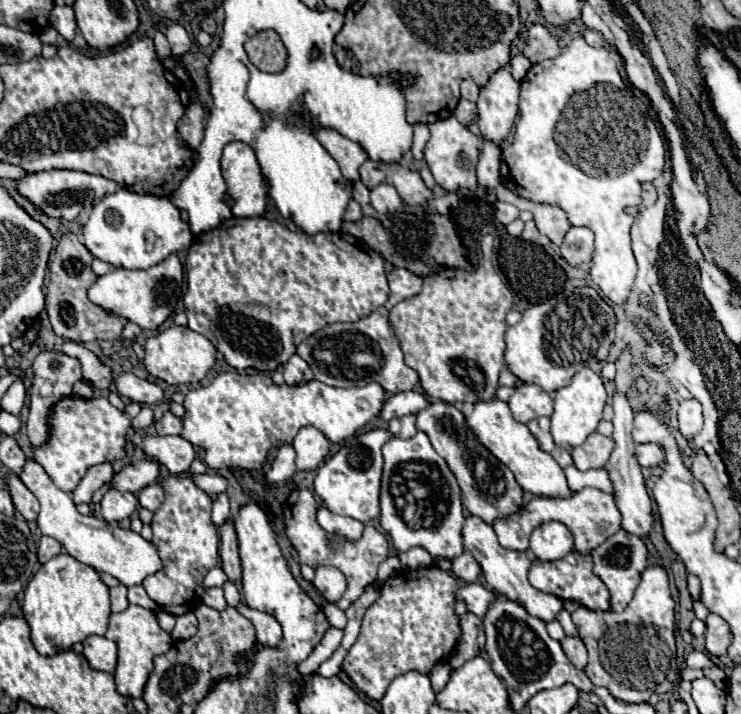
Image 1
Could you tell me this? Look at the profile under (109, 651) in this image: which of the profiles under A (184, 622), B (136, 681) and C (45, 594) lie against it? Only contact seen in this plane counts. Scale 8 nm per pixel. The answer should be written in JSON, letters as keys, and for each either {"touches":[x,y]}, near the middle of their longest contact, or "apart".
{"A":"apart","B":{"touches":[117,651]},"C":{"touches":[93,634]}}

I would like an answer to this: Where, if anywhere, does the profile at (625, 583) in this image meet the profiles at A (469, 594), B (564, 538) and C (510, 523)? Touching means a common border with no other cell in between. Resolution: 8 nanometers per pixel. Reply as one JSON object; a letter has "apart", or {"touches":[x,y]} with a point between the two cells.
{"A":"apart","B":"apart","C":{"touches":[606,539]}}

